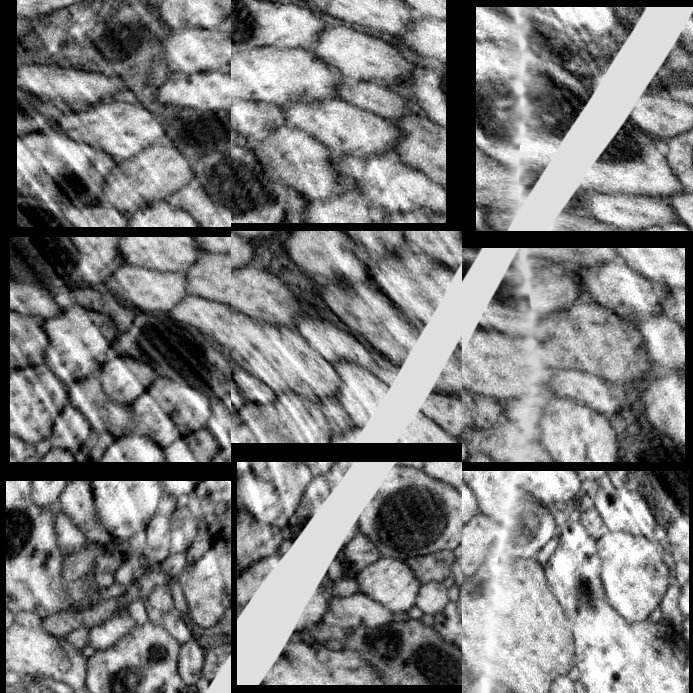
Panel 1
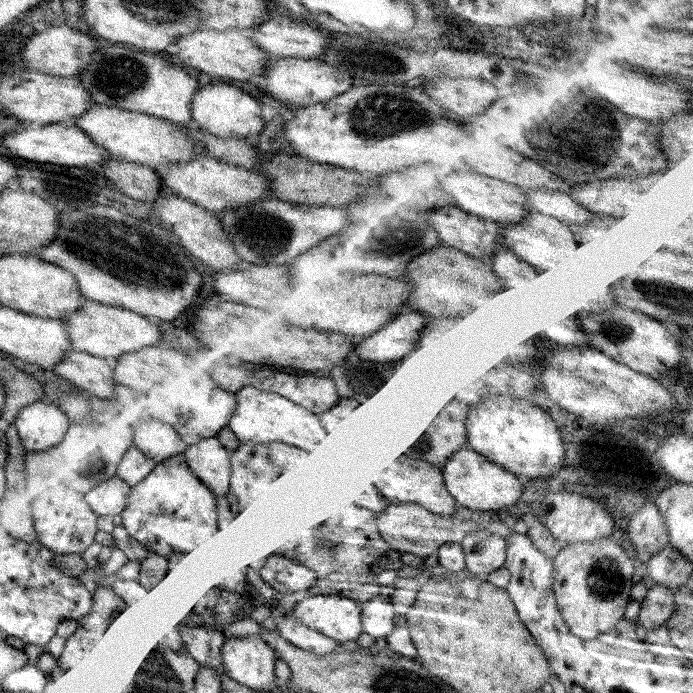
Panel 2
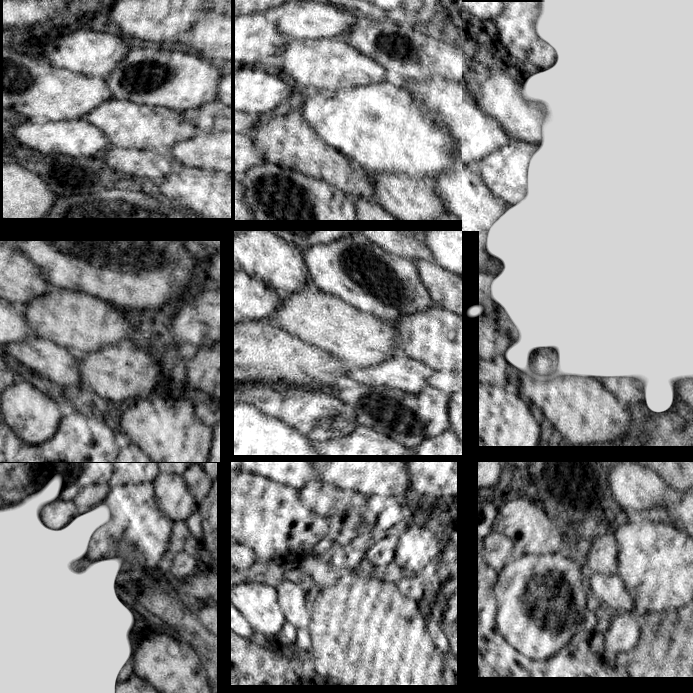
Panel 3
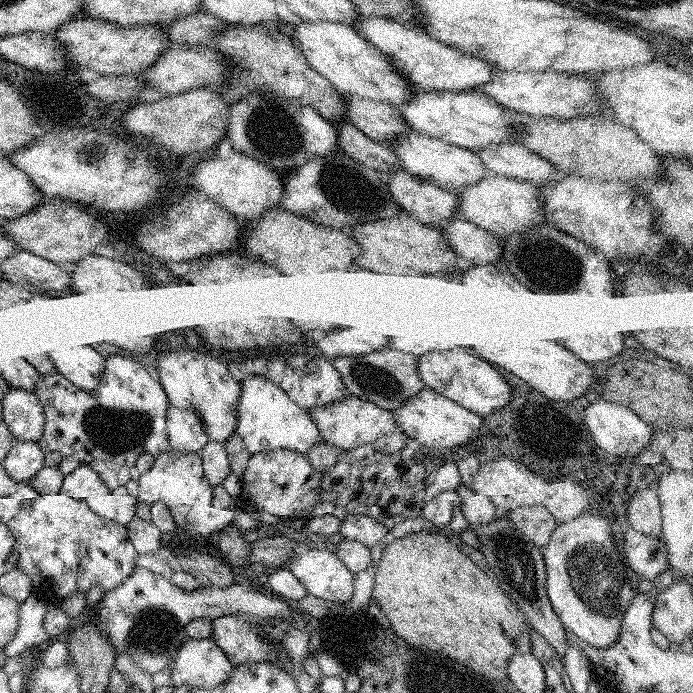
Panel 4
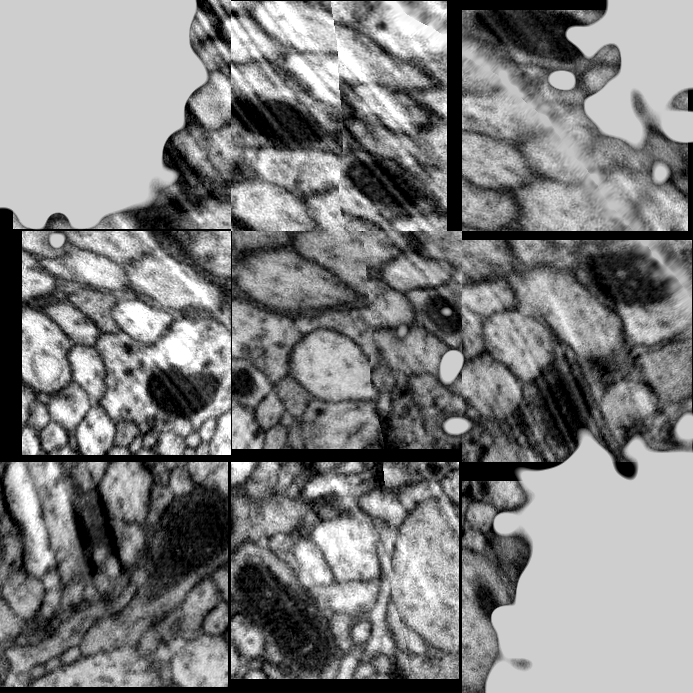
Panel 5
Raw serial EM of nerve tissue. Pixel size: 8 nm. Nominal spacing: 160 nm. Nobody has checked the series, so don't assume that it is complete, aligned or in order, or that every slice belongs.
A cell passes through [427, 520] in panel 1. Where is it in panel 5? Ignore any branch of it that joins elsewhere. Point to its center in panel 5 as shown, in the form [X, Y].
[337, 431]

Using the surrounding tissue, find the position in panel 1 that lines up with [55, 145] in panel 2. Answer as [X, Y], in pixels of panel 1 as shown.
[161, 93]

